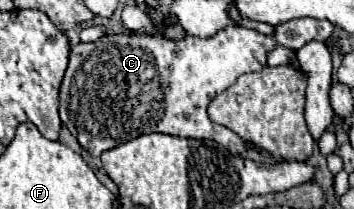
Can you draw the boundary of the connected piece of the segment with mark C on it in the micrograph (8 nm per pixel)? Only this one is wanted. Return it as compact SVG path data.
M300 18L278 24L270 36L244 26L232 26L206 40L194 36L168 40L144 34L106 34L90 44L80 42L70 50L70 62L60 86L60 120L92 156L152 132L214 140L234 156L240 156L248 150L248 142L214 124L206 114L208 104L232 86L238 76L262 70L268 52L276 46L298 52L312 40L326 42L332 30L330 22Z

